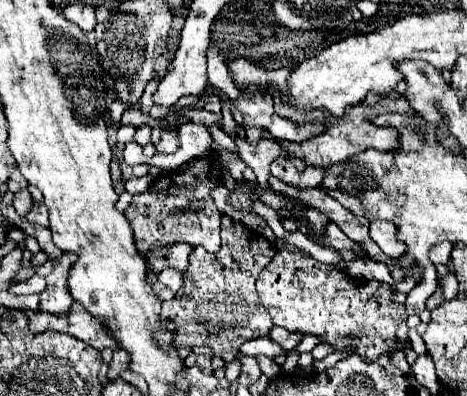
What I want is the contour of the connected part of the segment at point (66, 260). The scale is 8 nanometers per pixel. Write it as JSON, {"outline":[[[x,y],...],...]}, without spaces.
{"outline":[[[65,252],[61,258],[55,260],[55,268],[51,274],[47,274],[47,288],[41,292],[39,310],[53,314],[53,316],[67,316],[73,300],[67,292],[67,272],[71,270],[71,264],[77,260],[73,252]]]}

